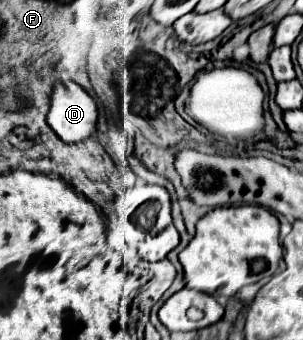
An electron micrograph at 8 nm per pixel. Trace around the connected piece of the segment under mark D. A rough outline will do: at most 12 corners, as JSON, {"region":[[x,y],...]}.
{"region":[[56,83],[48,125],[64,143],[96,131],[96,101]]}

